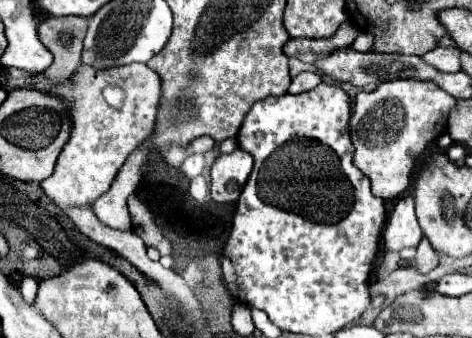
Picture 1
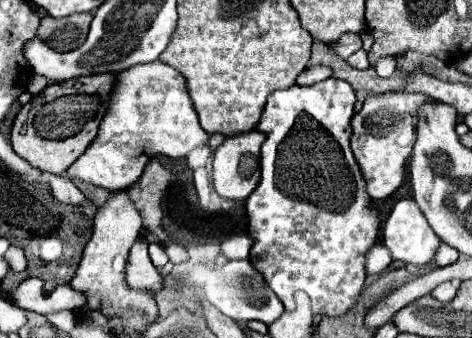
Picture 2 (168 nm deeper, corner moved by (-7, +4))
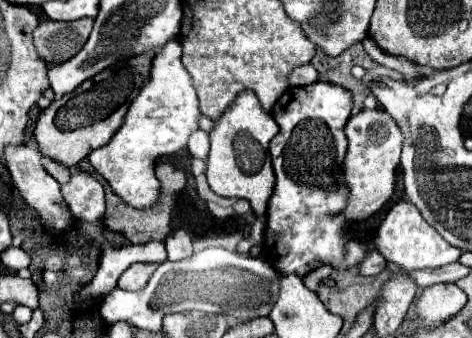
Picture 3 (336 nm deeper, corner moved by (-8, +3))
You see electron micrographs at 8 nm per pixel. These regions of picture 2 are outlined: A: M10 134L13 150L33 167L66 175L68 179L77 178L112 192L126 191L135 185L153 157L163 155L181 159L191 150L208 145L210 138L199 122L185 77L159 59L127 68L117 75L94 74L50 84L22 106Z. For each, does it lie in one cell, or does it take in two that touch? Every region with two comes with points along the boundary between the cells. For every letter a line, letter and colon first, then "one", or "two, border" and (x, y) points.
A: two, border (117, 75), (97, 134), (68, 166), (66, 174)

